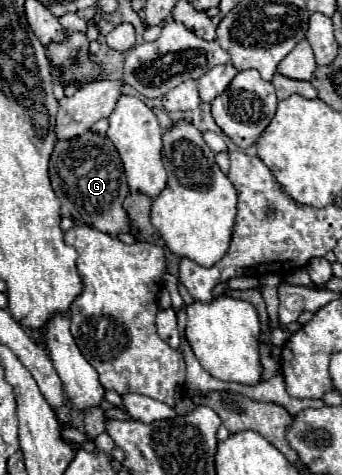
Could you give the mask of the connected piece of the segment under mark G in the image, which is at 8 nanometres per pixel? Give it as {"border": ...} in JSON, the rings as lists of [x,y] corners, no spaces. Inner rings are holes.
{"border":[[[86,132],[74,140],[60,140],[50,158],[52,188],[62,202],[62,216],[70,216],[78,226],[90,226],[100,232],[118,234],[130,228],[122,202],[128,196],[128,184],[122,160],[106,136]]]}

